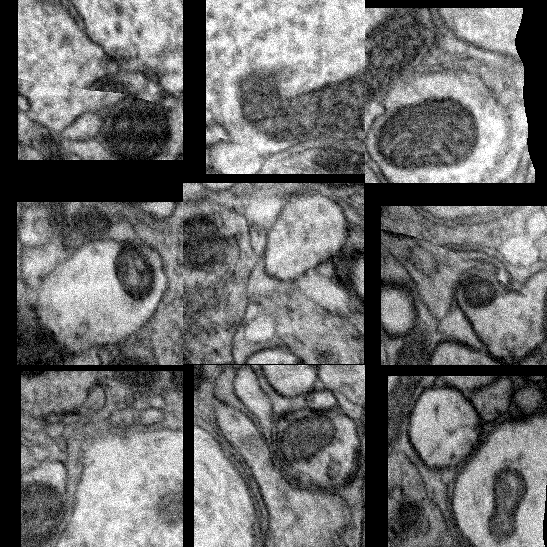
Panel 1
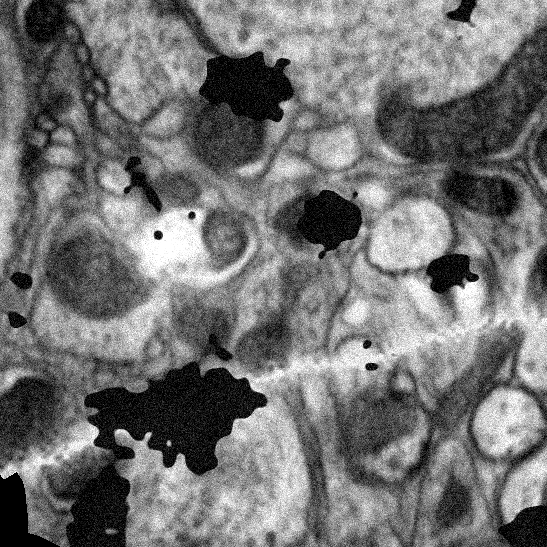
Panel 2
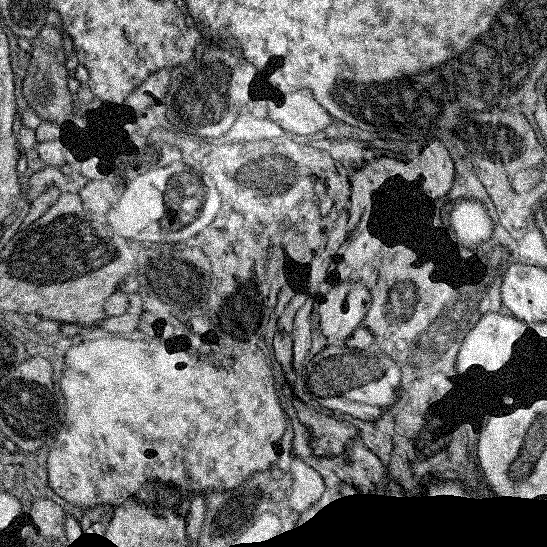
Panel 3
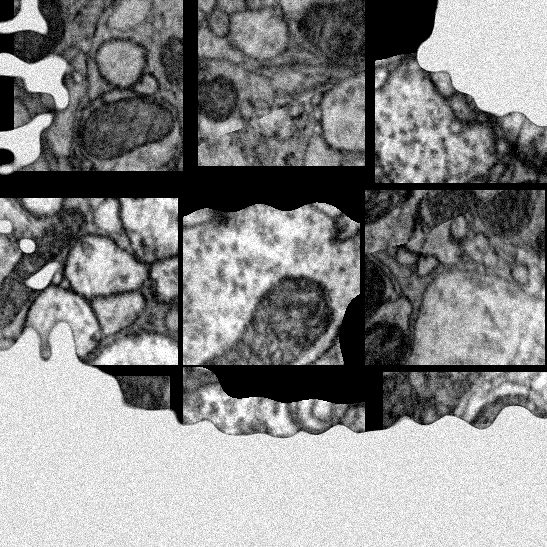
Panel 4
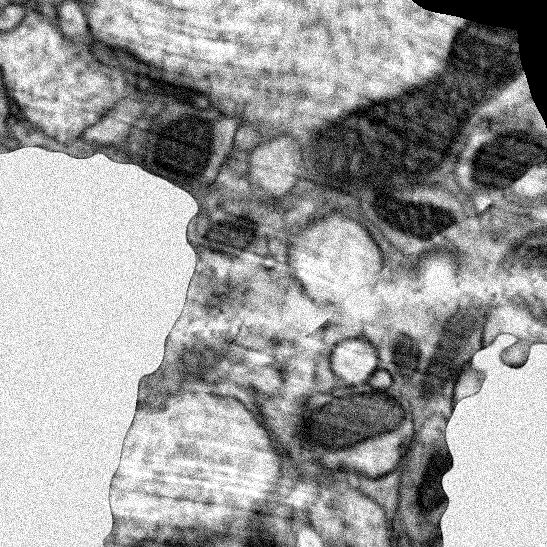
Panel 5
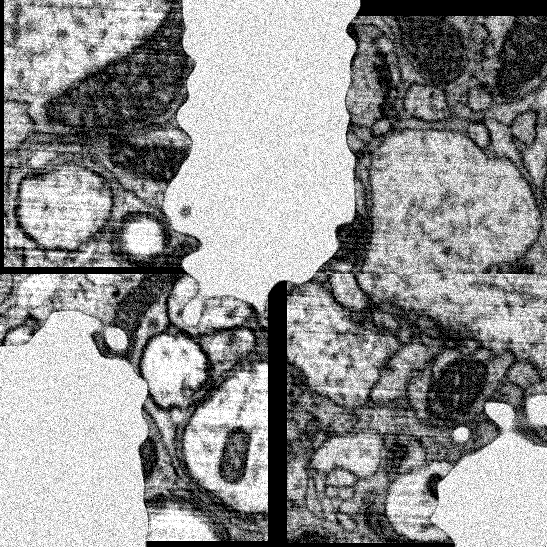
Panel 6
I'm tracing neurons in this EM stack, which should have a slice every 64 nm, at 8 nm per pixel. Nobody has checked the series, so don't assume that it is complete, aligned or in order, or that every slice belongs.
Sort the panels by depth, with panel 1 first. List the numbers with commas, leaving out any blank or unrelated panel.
1, 2, 3, 4, 5, 6

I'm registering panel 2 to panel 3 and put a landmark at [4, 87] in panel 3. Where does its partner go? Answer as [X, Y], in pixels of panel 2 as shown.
[21, 96]

